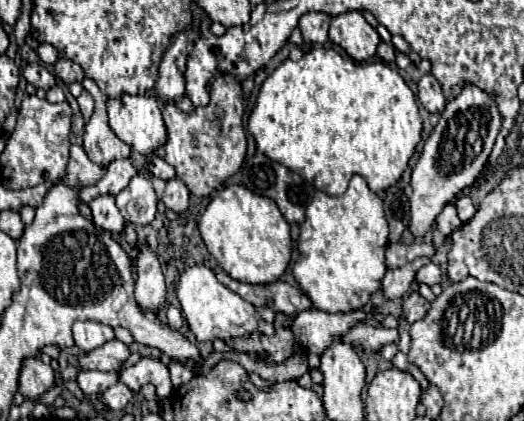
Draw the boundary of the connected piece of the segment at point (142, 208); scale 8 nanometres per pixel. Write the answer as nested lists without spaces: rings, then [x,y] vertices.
[[[136,175],[128,187],[116,195],[116,205],[126,221],[134,225],[148,225],[156,215],[156,193],[148,177]]]

